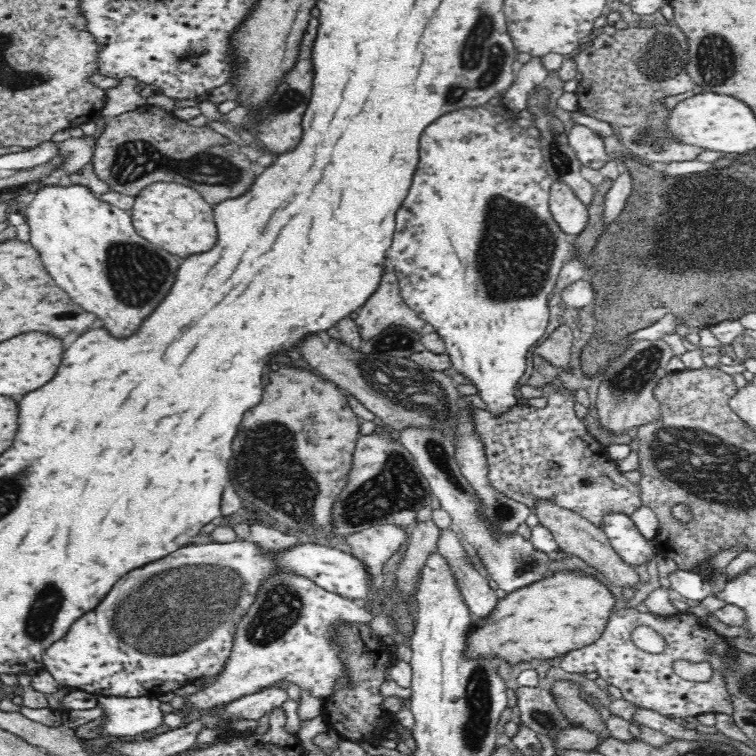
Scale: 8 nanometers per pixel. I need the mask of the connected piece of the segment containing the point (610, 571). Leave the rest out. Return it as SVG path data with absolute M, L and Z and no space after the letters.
M538 499L535 502L535 507L532 508L532 513L538 516L538 523L554 535L559 550L582 558L588 565L602 572L606 576L606 580L613 586L621 586L622 588L631 586L636 589L638 582L641 583L638 574L634 571L634 566L626 564L615 553L608 535L602 531L602 528L591 524L576 512L562 508L556 505L554 501L546 499Z

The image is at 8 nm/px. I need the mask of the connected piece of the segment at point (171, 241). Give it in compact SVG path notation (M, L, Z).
M156 182L142 188L130 209L136 232L152 244L166 248L176 256L208 252L216 244L213 205L204 202L200 192L184 184Z

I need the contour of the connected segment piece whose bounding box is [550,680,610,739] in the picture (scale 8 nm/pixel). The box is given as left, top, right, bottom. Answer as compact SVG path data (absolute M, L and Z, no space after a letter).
M556 680L550 692L552 692L556 704L560 707L566 719L570 721L571 726L584 727L584 729L588 729L588 731L596 733L598 737L605 739L610 737L607 723L602 720L598 710L588 705L587 700L580 697L580 686L578 684L568 680Z

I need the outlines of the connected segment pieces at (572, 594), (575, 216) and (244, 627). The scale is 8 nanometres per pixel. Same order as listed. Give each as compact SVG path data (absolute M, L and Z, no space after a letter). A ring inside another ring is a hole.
M580 570L556 571L542 580L508 593L506 598L500 598L490 618L477 620L472 632L466 638L466 652L464 653L467 654L467 658L492 658L494 656L505 670L509 669L508 666L533 659L561 657L571 650L578 650L596 642L602 636L613 614L614 604L616 604L616 598L612 595L612 591L590 573Z
M556 182L550 188L549 209L553 219L566 234L580 234L588 224L588 207L567 183Z
M276 571L261 582L254 602L238 622L232 652L224 668L216 677L210 678L198 688L196 694L186 696L187 705L179 710L190 712L195 708L205 710L222 703L228 704L241 696L254 694L266 687L281 686L286 682L292 682L301 689L306 689L323 702L331 695L336 683L345 682L345 670L340 659L339 648L333 642L335 634L331 632L335 631L340 623L368 623L372 618L372 614L366 610L364 604L360 605L357 601L344 598L338 593L328 592L304 575L290 571Z

